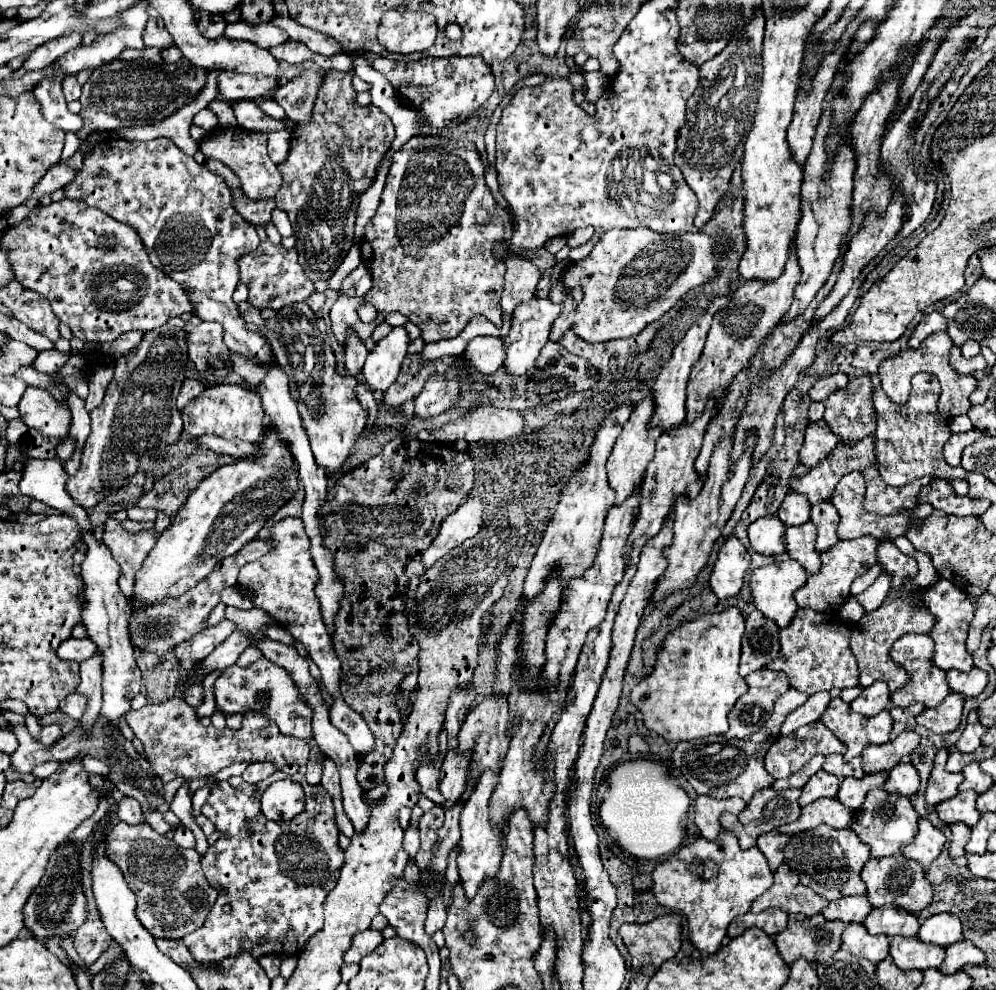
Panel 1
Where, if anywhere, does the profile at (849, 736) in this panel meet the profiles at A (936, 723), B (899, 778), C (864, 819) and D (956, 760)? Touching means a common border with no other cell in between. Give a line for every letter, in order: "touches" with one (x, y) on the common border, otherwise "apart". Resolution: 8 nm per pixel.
A: apart
B: apart
C: apart
D: apart

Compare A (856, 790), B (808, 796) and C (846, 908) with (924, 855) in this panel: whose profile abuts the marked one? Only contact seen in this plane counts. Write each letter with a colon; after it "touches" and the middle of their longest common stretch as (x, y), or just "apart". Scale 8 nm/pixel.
A: apart
B: apart
C: apart

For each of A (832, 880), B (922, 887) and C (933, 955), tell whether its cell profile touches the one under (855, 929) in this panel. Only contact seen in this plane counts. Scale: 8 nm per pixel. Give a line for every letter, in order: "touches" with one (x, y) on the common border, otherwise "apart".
A: apart
B: apart
C: touches (888, 946)

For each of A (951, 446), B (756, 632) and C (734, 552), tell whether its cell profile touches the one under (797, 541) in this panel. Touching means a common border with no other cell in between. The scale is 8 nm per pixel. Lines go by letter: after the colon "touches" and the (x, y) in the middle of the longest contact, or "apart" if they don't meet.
A: apart
B: apart
C: apart

